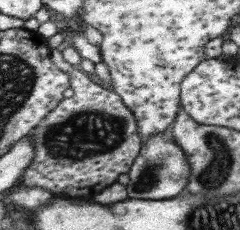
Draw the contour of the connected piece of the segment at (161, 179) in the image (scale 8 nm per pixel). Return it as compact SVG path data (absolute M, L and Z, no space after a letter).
M165 130L165 132L152 134L152 137L140 143L139 152L127 172L129 181L124 186L129 198L163 200L183 193L190 172L188 158L168 132L169 130Z

